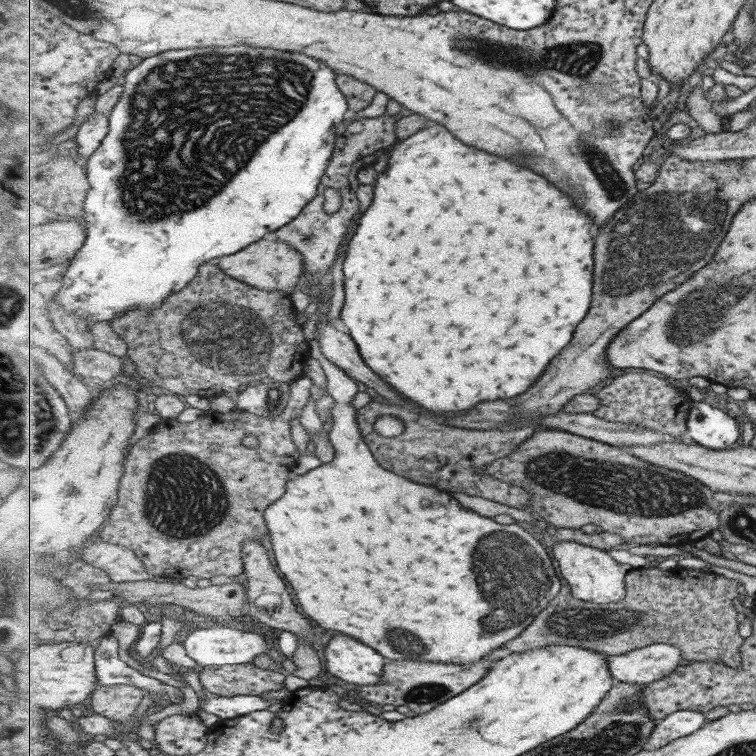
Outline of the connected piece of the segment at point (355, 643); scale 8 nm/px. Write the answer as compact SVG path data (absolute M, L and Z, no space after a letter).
M338 632L325 650L325 668L335 678L358 686L377 686L383 682L383 672L389 659L371 646Z

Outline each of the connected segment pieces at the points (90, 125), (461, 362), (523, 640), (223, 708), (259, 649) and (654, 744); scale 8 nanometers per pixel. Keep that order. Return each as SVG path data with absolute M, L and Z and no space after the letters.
M95 110L79 126L75 138L79 145L78 154L85 158L82 160L89 160L101 146L103 138L109 134L109 116L109 111Z
M441 123L397 142L391 148L388 164L377 176L373 206L360 217L357 234L351 239L353 242L350 241L342 268L345 299L340 318L358 345L363 360L367 360L367 366L389 386L413 400L417 406L431 412L445 412L449 416L465 414L485 400L515 398L527 392L541 378L551 360L569 346L577 326L589 312L595 272L591 220L545 176L461 142Z
M658 567L651 568L639 568L629 571L626 576L627 583L627 596L621 603L613 604L593 604L591 602L585 602L585 600L579 600L573 597L571 587L569 585L563 586L563 590L547 605L545 610L542 610L530 624L529 628L523 631L523 634L517 638L511 640L511 642L503 645L499 648L499 652L495 652L499 658L505 658L509 654L515 654L515 652L527 652L527 650L535 650L535 648L543 648L543 646L579 646L587 648L587 650L593 650L593 652L603 652L609 657L613 655L620 655L631 652L635 649L642 649L653 644L673 644L677 648L681 648L683 652L684 663L688 662L723 662L731 669L737 669L742 663L741 646L745 642L746 638L739 636L739 628L737 628L737 620L735 619L735 611L733 608L733 600L735 598L741 599L744 595L741 590L740 583L737 580L725 578L723 575L715 574L711 571L705 571L703 569L692 570L677 567L671 570L661 570Z
M239 696L239 697L217 697L206 698L206 700L198 700L199 710L213 714L218 717L219 721L232 720L236 716L246 716L251 712L267 710L268 701L255 696Z
M215 620L193 629L183 642L183 646L188 656L203 667L249 664L249 662L255 662L257 656L267 654L271 650L269 641L265 639L265 636L253 632L249 625L246 626L245 630L243 628L238 630Z
M693 710L675 712L657 722L645 749L659 750L683 736L694 734L697 730L704 728L706 724L707 718L701 712Z

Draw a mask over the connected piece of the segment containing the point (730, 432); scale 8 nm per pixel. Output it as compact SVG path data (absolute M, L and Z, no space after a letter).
M694 402L687 419L687 435L695 444L725 450L741 438L741 428L733 416L703 402Z

